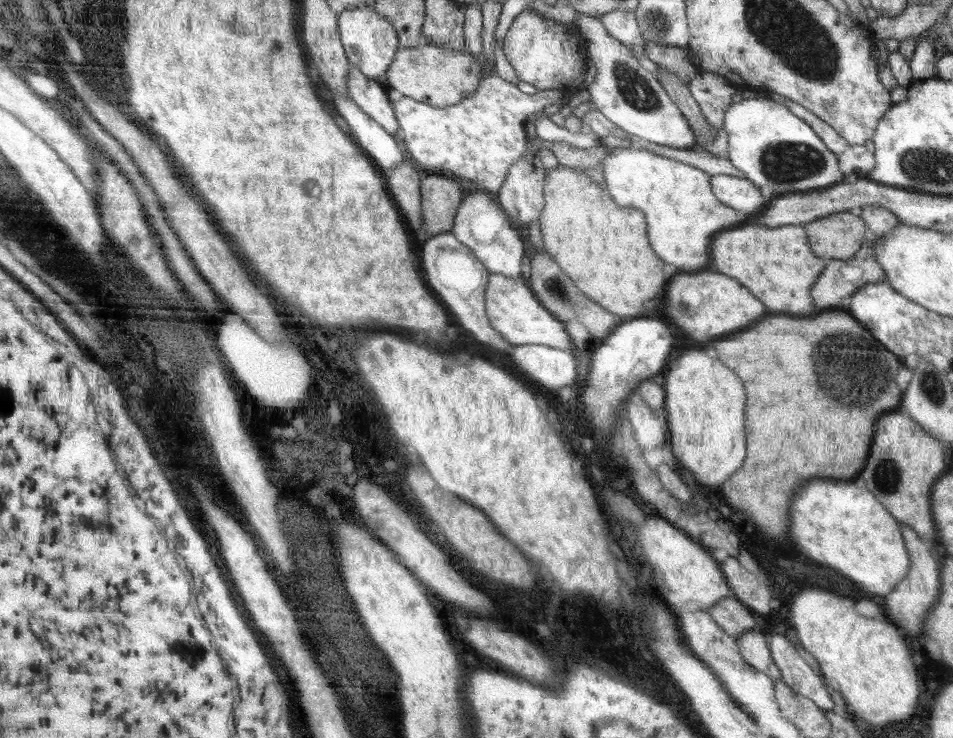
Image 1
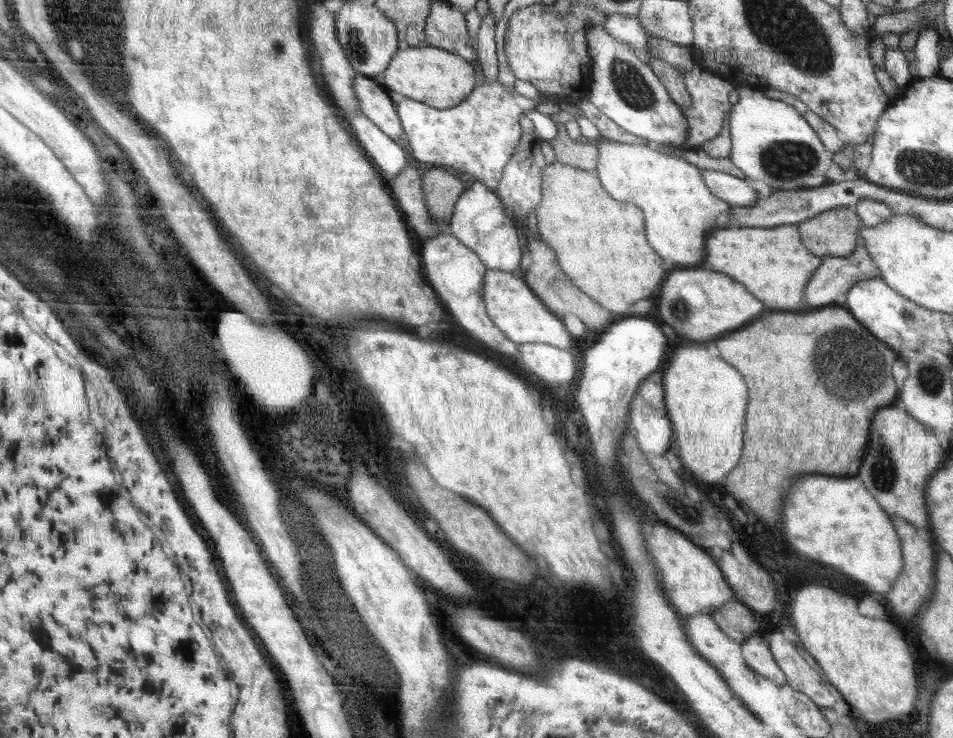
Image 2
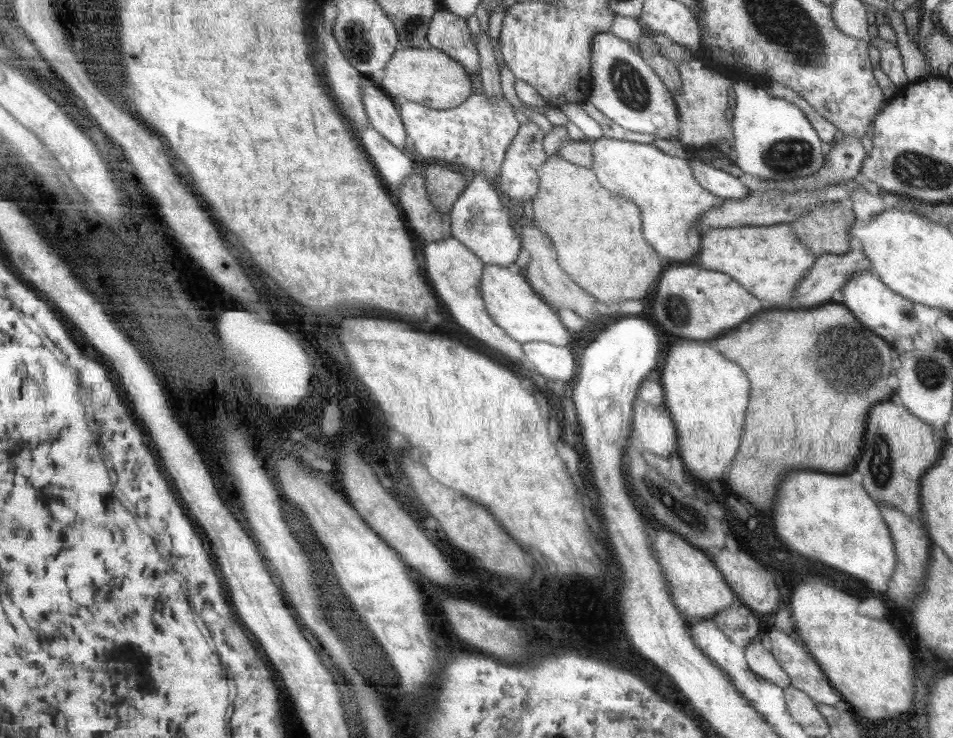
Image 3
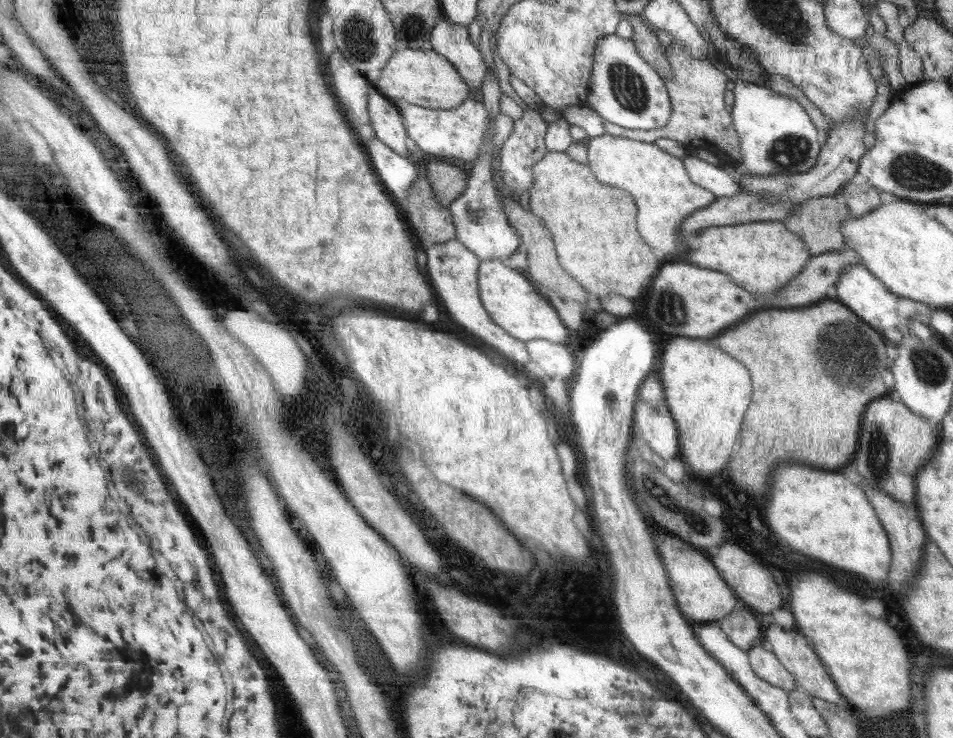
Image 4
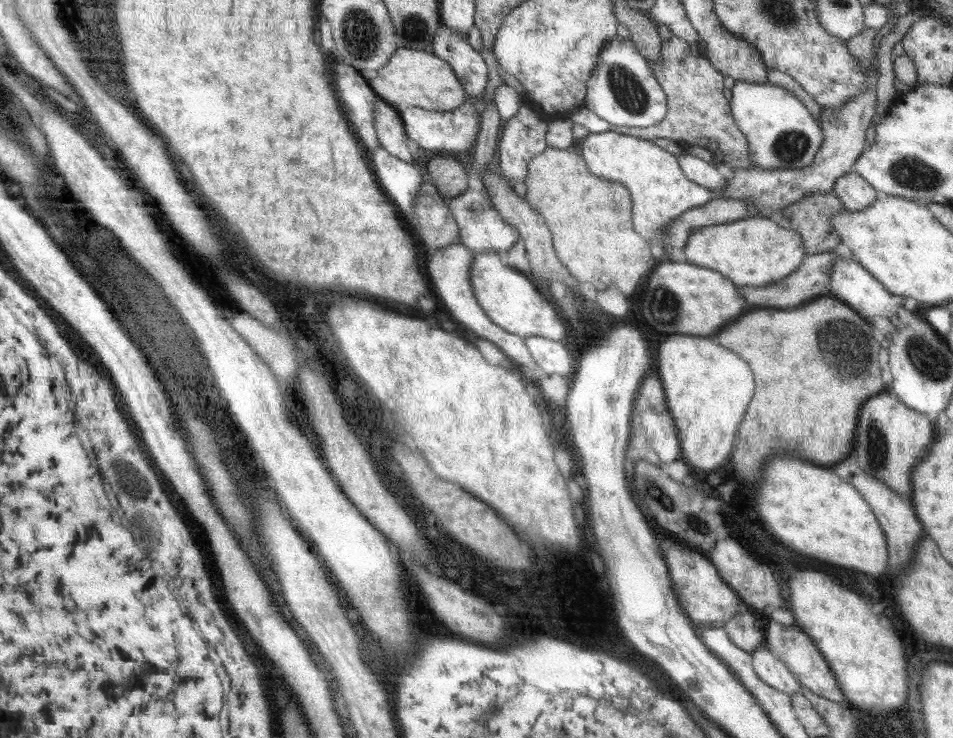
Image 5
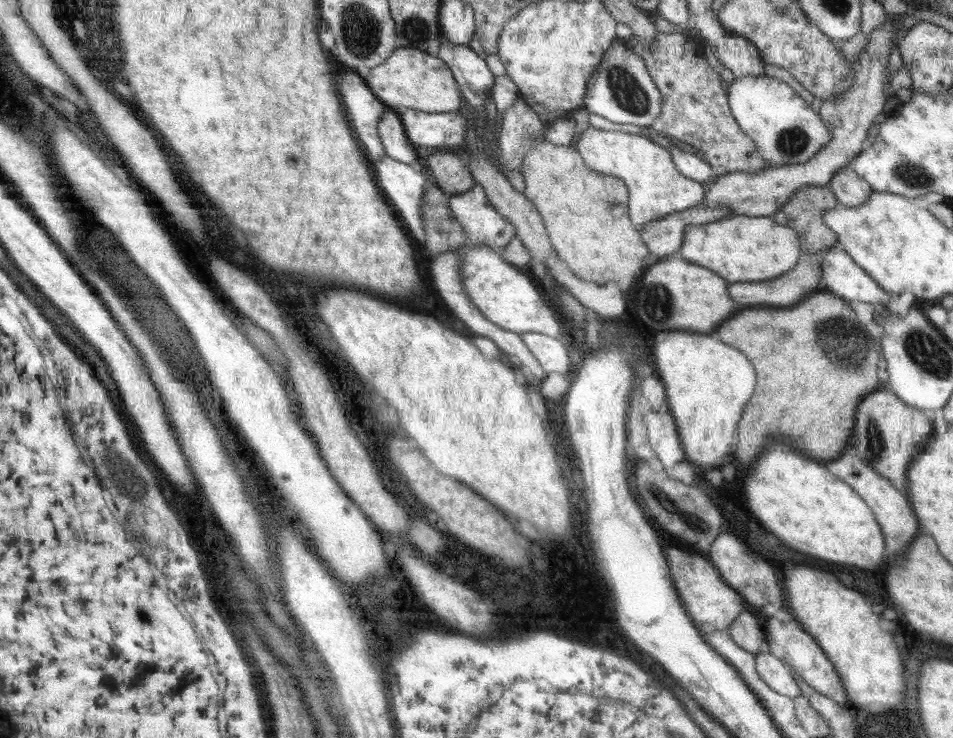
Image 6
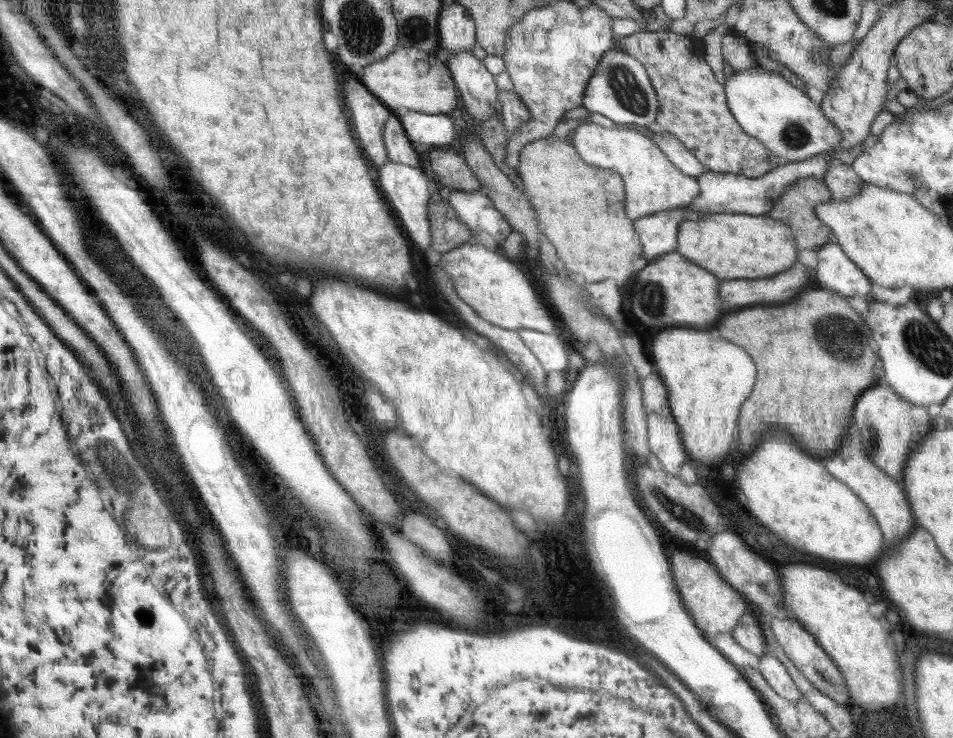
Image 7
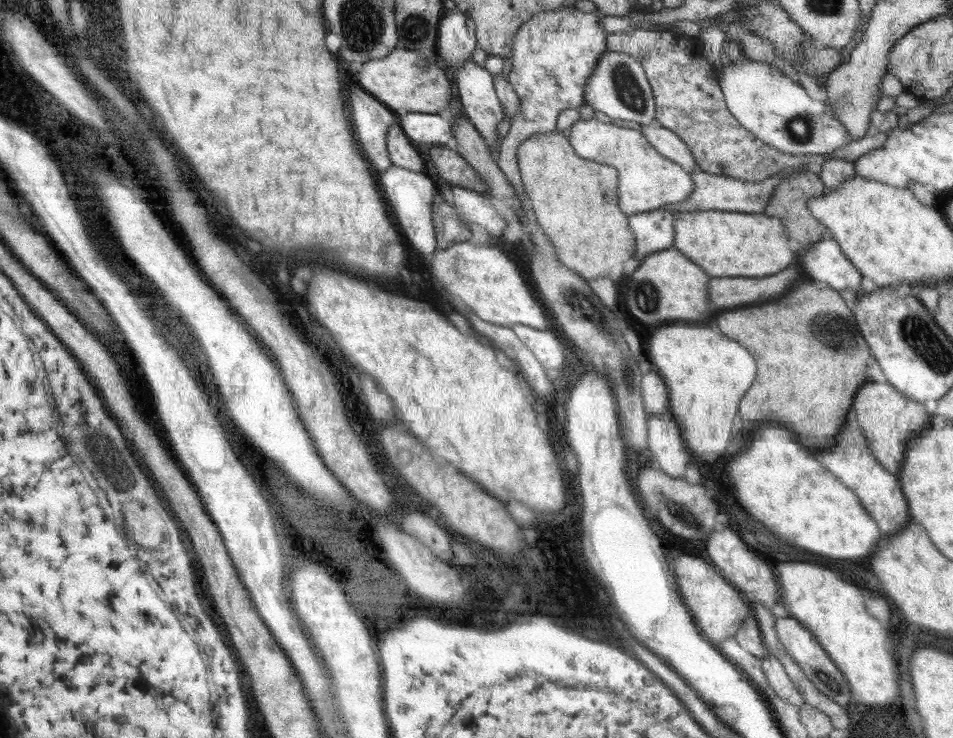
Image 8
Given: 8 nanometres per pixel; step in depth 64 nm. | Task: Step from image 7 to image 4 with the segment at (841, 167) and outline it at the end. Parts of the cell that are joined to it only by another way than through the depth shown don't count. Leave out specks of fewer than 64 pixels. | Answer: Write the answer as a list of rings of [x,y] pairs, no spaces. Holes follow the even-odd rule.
[[[853,178],[839,189],[840,194],[847,200],[851,215],[856,218],[866,216],[884,204],[878,191],[877,187],[866,183],[856,184]]]

